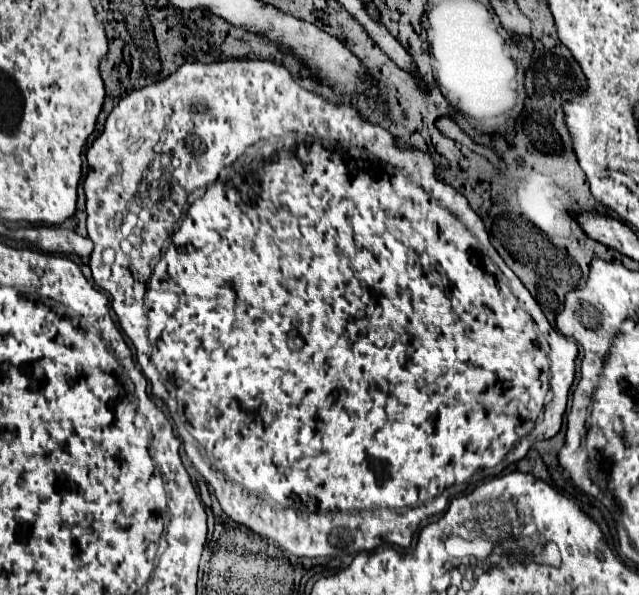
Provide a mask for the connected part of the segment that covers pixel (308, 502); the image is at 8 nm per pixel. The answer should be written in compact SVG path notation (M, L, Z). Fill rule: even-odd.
M229 59L229 61L209 63L209 65L203 65L203 63L185 63L173 75L169 75L167 79L157 81L153 85L147 85L143 89L135 89L127 97L123 97L117 103L117 107L111 111L111 115L107 117L103 133L89 147L87 161L89 161L89 173L87 173L87 179L85 179L87 235L89 235L89 239L95 245L95 249L91 253L91 263L89 263L91 271L93 271L95 285L101 287L103 291L107 291L111 295L111 299L113 299L113 311L115 311L115 315L119 319L119 325L121 325L123 333L135 345L137 363L141 365L143 375L151 381L153 395L159 397L159 399L163 399L167 403L169 415L171 415L171 419L177 425L177 431L179 431L179 437L183 441L187 457L193 461L195 469L203 475L203 479L213 487L215 497L221 503L221 509L233 521L237 521L241 525L247 525L249 529L253 529L255 533L259 533L259 535L263 535L267 539L277 541L285 551L289 551L289 553L293 553L297 557L335 557L335 555L339 555L339 551L341 551L341 555L359 553L359 551L371 551L371 549L375 549L379 545L385 545L385 543L397 545L397 547L409 547L411 539L413 539L413 533L417 531L419 523L423 519L435 515L435 513L441 513L441 509L433 509L431 501L437 499L437 497L441 497L441 491L445 491L445 487L451 487L453 483L465 483L477 471L483 471L483 469L489 469L489 471L483 473L483 477L495 477L507 465L517 463L519 459L523 459L527 455L527 451L533 445L533 437L535 439L537 437L539 439L547 439L547 437L557 435L560 431L561 417L563 417L563 413L566 411L569 398L569 387L571 387L573 375L575 375L575 359L577 359L577 343L575 340L562 335L553 325L547 323L545 315L539 309L539 303L531 297L531 293L523 287L523 283L513 275L513 271L505 265L505 261L493 249L493 245L489 241L489 233L485 231L485 225L483 225L481 217L469 207L467 199L461 193L457 193L453 187L445 185L443 181L439 181L435 177L435 163L433 163L433 159L427 153L423 153L423 151L419 151L417 147L411 147L411 145L399 147L395 143L395 137L389 131L385 131L383 127L373 125L367 119L363 119L361 113L355 107L331 103L325 97L321 97L319 93L303 89L293 79L293 75L287 71L287 67L275 65L271 61L249 61L249 59ZM157 149L159 151L167 149L167 151L165 151L165 155L157 155ZM203 185L207 185L203 197L199 197L197 201L193 201L193 205L189 207L187 215L183 217L179 229L173 233L173 227L179 221L179 217L183 213L183 207L187 205L189 193L195 187L203 187ZM171 233L173 233L173 241L167 247L167 251L162 253Z

